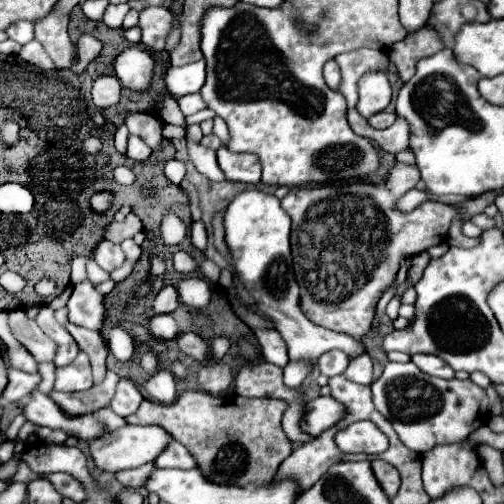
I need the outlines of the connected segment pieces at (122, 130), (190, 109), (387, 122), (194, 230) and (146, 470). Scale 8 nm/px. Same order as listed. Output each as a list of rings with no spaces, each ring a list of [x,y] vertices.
[[[125,124],[117,126],[117,130],[115,130],[115,148],[117,148],[119,152],[123,152],[123,154],[125,154],[125,146],[127,146],[127,136],[129,136],[127,126],[125,126]]]
[[[189,94],[189,96],[183,96],[177,100],[183,116],[189,116],[189,114],[195,114],[199,110],[205,108],[205,102],[201,100],[201,94]]]
[[[377,112],[373,114],[371,118],[367,118],[367,122],[373,126],[373,128],[387,128],[393,124],[393,120],[397,118],[397,114],[389,114],[389,112]]]
[[[193,222],[193,224],[191,224],[191,240],[193,240],[193,246],[195,246],[195,248],[205,250],[207,230],[205,230],[205,224],[203,224],[203,222]]]
[[[143,464],[141,468],[133,468],[133,470],[121,470],[117,472],[117,480],[125,486],[125,488],[131,488],[131,490],[139,490],[145,486],[147,478],[151,476],[151,472],[155,470],[155,464]]]

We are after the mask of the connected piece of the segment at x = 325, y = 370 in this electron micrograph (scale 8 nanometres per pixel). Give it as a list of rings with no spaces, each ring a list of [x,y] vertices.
[[[329,350],[327,354],[323,354],[323,358],[317,360],[317,366],[321,370],[323,376],[339,376],[349,364],[349,356],[345,356],[345,352],[341,350]]]

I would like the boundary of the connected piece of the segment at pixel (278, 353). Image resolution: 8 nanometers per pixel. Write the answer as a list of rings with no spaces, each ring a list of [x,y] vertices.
[[[253,330],[257,336],[257,342],[261,346],[261,354],[267,362],[277,364],[277,366],[285,366],[289,362],[287,356],[287,344],[283,340],[283,336],[277,330]]]

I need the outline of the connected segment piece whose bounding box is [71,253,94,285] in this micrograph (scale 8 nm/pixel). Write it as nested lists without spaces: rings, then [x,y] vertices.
[[[91,253],[88,257],[80,256],[75,258],[71,263],[71,283],[73,285],[82,282],[87,278],[86,276],[86,264],[89,260],[94,258],[94,254]]]

